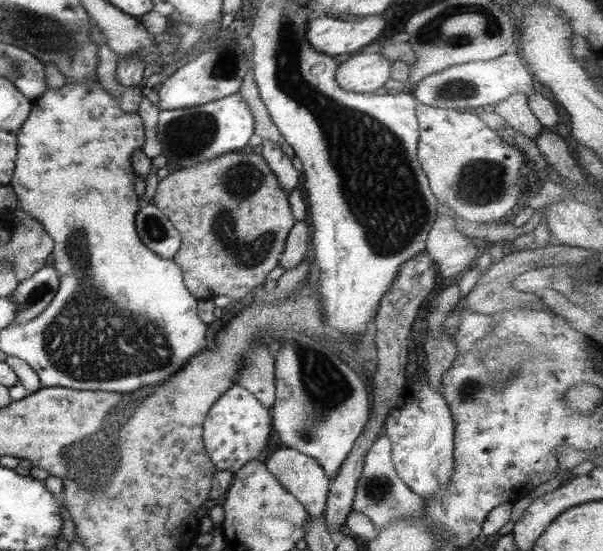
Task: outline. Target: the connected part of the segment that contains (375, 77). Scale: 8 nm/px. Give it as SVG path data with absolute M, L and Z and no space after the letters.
M354 53L342 58L336 81L347 92L374 93L390 79L392 62L377 53Z

